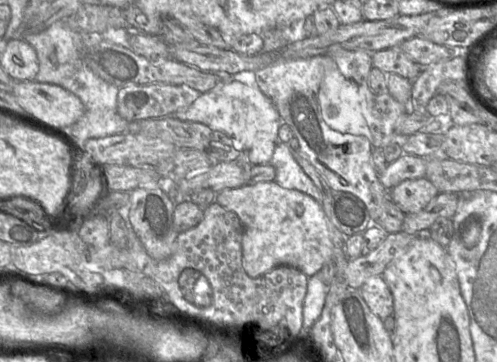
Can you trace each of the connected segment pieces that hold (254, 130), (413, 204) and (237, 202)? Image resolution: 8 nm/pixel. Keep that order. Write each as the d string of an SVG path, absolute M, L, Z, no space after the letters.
M239 81L221 82L212 90L201 93L188 107L168 117L203 123L213 130L225 133L252 166L270 163L282 124L282 117L276 107L260 89Z
M423 177L400 182L388 192L388 197L405 214L413 214L425 208L438 194L432 182Z
M276 181L245 184L216 193L215 202L234 212L243 226L242 265L252 278L279 266L291 266L308 277L317 274L333 258L328 218L311 196L281 187Z

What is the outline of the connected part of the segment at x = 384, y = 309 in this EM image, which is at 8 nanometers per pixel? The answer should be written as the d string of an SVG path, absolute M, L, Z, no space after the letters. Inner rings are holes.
M382 276L369 277L359 292L372 313L382 320L393 314L393 297Z

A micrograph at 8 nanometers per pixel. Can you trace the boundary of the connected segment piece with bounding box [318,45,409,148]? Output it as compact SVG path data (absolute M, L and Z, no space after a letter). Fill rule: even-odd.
M332 45L325 55L330 56L335 65L325 71L319 87L319 107L324 122L333 130L351 135L369 135L373 148L384 148L394 142L395 124L407 112L409 107L395 100L388 92L384 94L373 93L369 87L369 74L373 68L371 54L364 50L346 50L338 45Z

